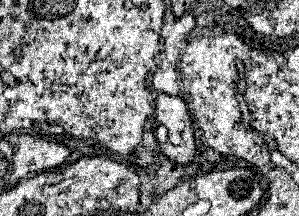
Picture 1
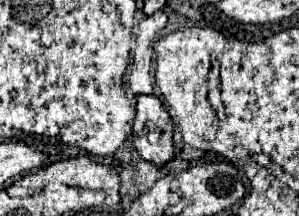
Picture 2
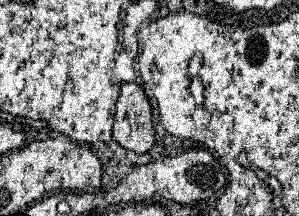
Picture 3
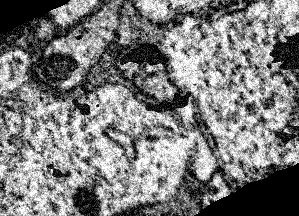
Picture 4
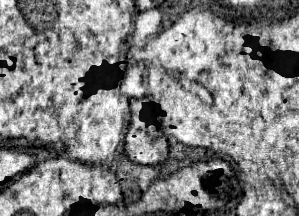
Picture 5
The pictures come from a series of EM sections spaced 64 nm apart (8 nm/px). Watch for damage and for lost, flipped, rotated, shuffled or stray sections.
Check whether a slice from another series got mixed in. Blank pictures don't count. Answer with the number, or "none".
none

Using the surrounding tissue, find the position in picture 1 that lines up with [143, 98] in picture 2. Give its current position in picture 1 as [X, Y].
[164, 99]

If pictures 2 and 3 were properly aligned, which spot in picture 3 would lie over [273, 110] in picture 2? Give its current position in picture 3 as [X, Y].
[258, 104]

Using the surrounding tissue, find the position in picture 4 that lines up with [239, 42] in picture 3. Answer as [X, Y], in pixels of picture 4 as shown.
[104, 199]

